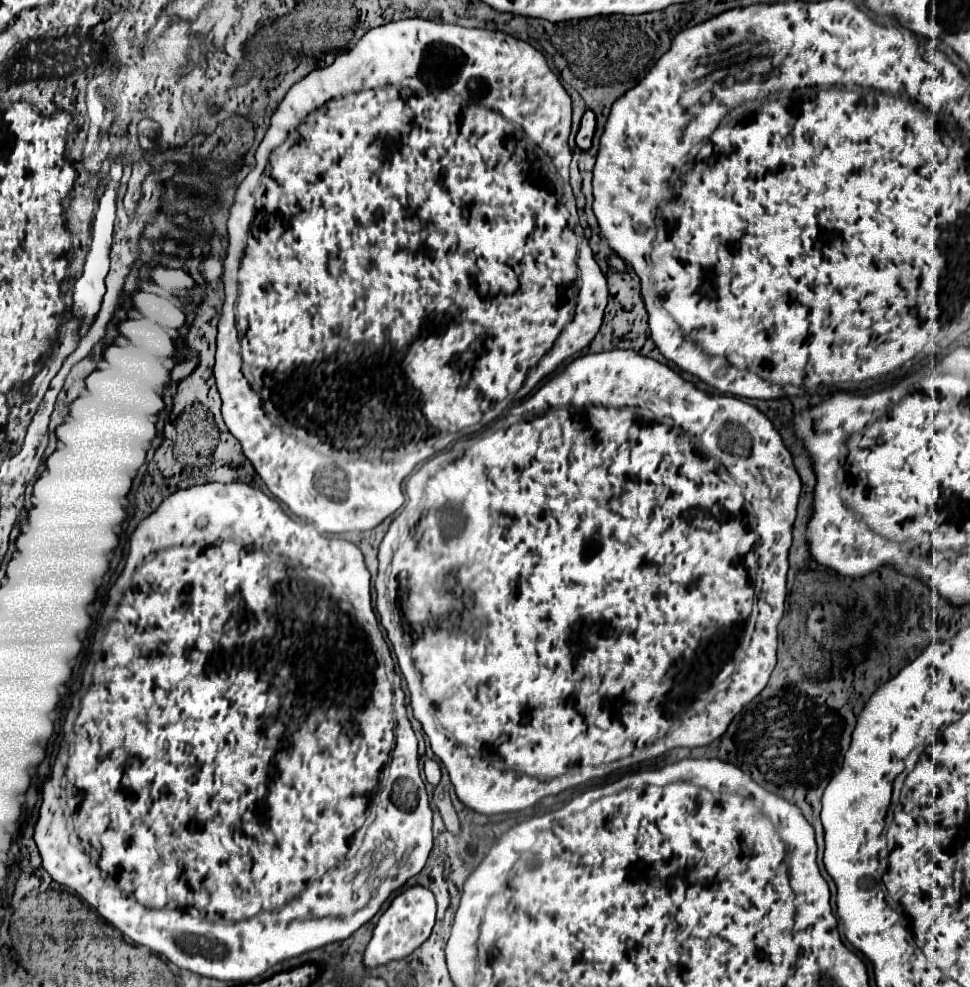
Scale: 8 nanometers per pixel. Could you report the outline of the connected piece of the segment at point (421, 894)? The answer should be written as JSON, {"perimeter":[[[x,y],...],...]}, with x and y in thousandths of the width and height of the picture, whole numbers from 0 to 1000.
{"perimeter":[[[426,897],[413,903],[405,911],[405,915],[399,919],[399,923],[393,927],[391,935],[387,937],[385,949],[374,968],[374,980],[389,982],[403,974],[413,974],[422,970],[428,961],[432,961],[442,951],[448,937],[448,923],[451,923],[451,913],[448,913],[448,907],[440,899]]]}

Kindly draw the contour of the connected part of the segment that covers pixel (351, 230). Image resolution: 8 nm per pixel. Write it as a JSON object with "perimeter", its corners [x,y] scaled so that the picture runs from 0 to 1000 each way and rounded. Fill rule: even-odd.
{"perimeter":[[[426,17],[426,19],[403,21],[399,25],[380,29],[368,42],[366,48],[349,54],[341,66],[321,72],[316,78],[312,78],[308,84],[304,84],[302,90],[298,90],[298,94],[288,104],[279,123],[300,123],[298,125],[300,131],[298,131],[298,139],[294,139],[294,143],[290,147],[286,147],[286,151],[281,151],[281,155],[277,157],[277,165],[275,165],[273,173],[269,175],[269,185],[267,185],[267,191],[263,196],[263,222],[257,224],[253,238],[242,238],[242,248],[246,246],[244,248],[246,258],[236,258],[236,260],[233,258],[231,263],[229,283],[233,301],[224,330],[224,354],[220,380],[222,380],[224,396],[226,396],[228,406],[230,406],[230,425],[234,429],[236,437],[240,439],[240,443],[248,449],[253,463],[261,469],[263,477],[273,487],[273,491],[279,499],[277,504],[281,504],[304,530],[323,532],[327,536],[327,542],[339,542],[344,545],[353,544],[353,540],[360,538],[358,546],[363,546],[366,550],[370,540],[382,538],[385,534],[389,534],[395,526],[405,522],[415,512],[413,489],[428,475],[430,469],[434,469],[434,467],[446,463],[451,457],[457,457],[459,453],[463,453],[471,443],[475,443],[475,439],[481,433],[496,429],[500,418],[508,416],[514,408],[527,404],[531,398],[537,396],[539,402],[545,400],[545,396],[549,396],[558,384],[566,382],[591,358],[603,354],[611,345],[611,341],[618,337],[618,331],[622,327],[622,315],[624,315],[624,309],[628,305],[628,295],[626,295],[626,285],[611,262],[611,256],[607,252],[607,246],[603,242],[601,232],[599,232],[599,228],[595,230],[597,218],[595,218],[595,210],[593,210],[591,191],[587,185],[590,155],[586,148],[586,140],[590,127],[590,102],[587,100],[585,92],[580,90],[580,86],[576,84],[576,80],[572,78],[572,74],[568,72],[562,56],[558,52],[554,52],[552,48],[547,48],[543,42],[537,42],[525,33],[519,33],[519,31],[481,29],[475,25],[448,23],[442,19]],[[314,119],[316,119],[316,145],[314,145],[314,137],[310,133]],[[595,260],[599,260],[599,266],[601,266],[599,271],[595,268]],[[234,275],[238,275],[238,277],[244,275],[244,297],[236,297],[236,301],[234,301],[234,293],[232,293],[234,291],[234,287],[232,287]],[[376,406],[385,406],[380,410],[380,414],[376,414]]]}

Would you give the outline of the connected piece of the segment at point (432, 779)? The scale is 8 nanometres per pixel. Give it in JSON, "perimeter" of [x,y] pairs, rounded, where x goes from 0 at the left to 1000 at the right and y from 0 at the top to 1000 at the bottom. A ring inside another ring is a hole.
{"perimeter":[[[438,771],[438,787],[440,787],[440,791],[446,797],[453,795],[453,791],[455,791],[455,779],[453,779],[451,771]]]}

